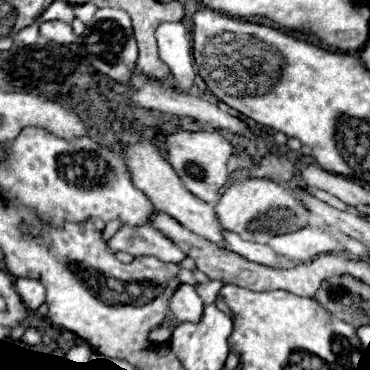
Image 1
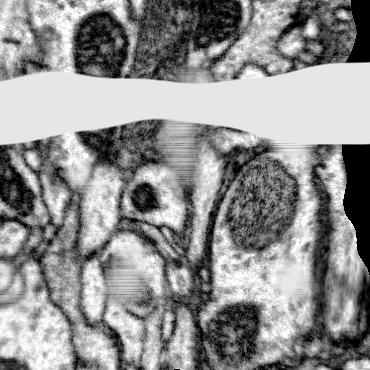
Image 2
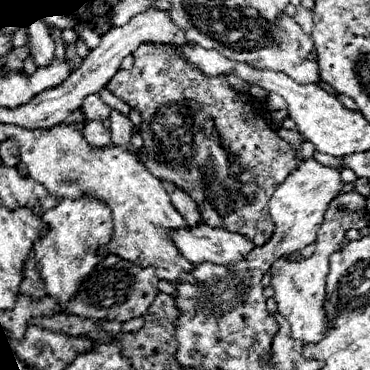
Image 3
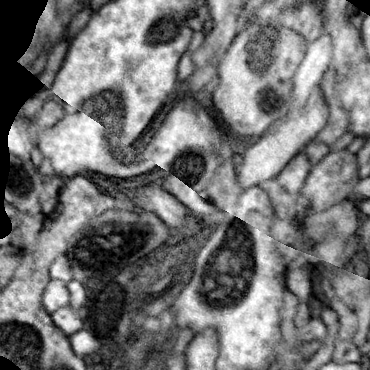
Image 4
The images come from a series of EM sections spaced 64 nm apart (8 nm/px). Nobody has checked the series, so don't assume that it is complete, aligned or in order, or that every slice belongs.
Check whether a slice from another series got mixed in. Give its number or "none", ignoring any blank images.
3

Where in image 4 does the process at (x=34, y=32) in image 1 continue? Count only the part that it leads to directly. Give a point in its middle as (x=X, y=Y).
(x=83, y=343)

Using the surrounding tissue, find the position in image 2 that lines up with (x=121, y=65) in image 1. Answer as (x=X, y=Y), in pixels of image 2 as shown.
(x=203, y=40)

